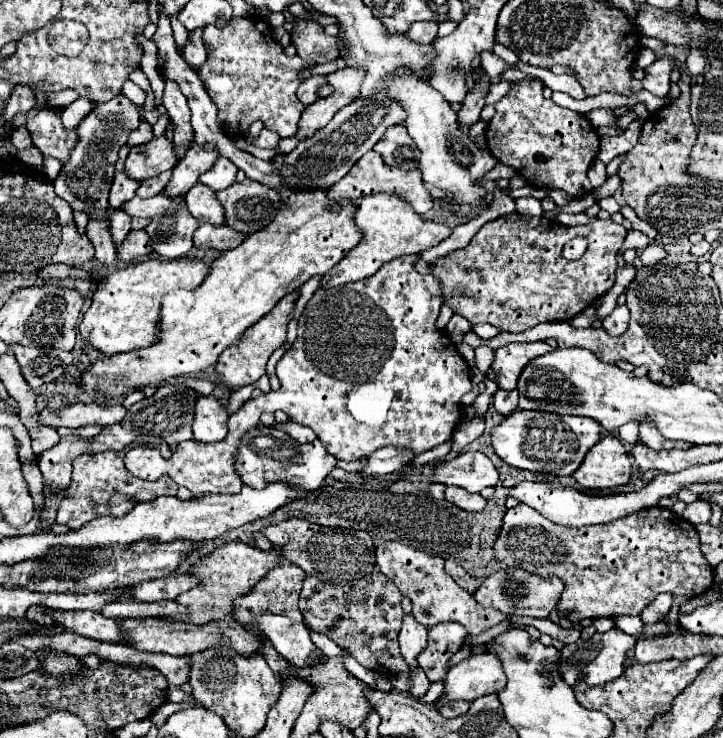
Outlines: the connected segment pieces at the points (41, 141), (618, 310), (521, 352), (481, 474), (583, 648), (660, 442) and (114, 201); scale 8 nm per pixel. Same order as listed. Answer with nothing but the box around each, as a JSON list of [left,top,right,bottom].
[[28,106,74,162],[602,306,630,336],[492,342,554,390],[430,450,498,492],[558,628,636,688],[638,422,690,450],[110,172,140,208]]

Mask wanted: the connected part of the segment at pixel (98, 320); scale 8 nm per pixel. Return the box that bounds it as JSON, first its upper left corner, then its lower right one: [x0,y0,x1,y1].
[80,258,210,354]

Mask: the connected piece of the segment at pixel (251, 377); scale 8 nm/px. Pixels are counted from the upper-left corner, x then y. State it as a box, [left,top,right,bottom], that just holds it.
[216,290,298,390]

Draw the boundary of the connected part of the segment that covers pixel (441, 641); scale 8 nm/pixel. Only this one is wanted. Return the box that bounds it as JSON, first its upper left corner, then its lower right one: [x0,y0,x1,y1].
[418,622,466,682]

